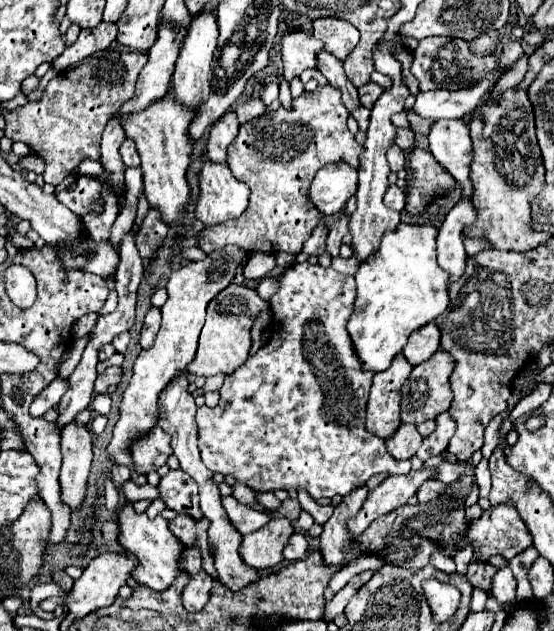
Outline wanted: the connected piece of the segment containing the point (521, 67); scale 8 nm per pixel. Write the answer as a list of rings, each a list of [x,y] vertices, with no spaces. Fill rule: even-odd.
[[[525,54],[522,59],[507,73],[505,73],[495,85],[491,92],[490,99],[492,102],[498,102],[499,97],[510,87],[517,85],[522,81],[528,70],[528,54]]]

